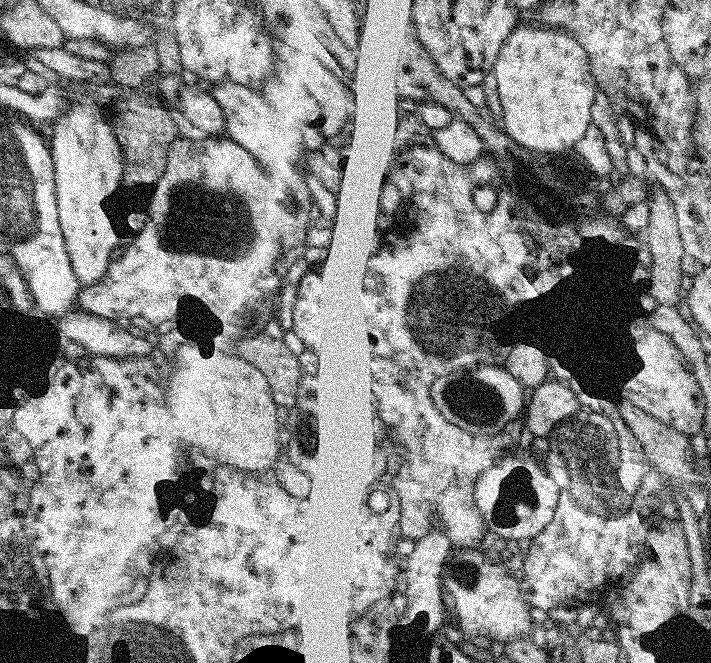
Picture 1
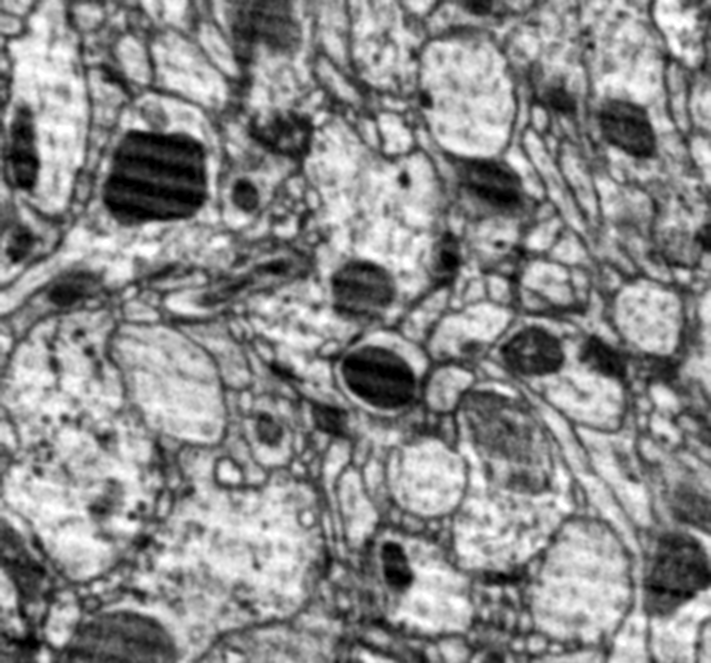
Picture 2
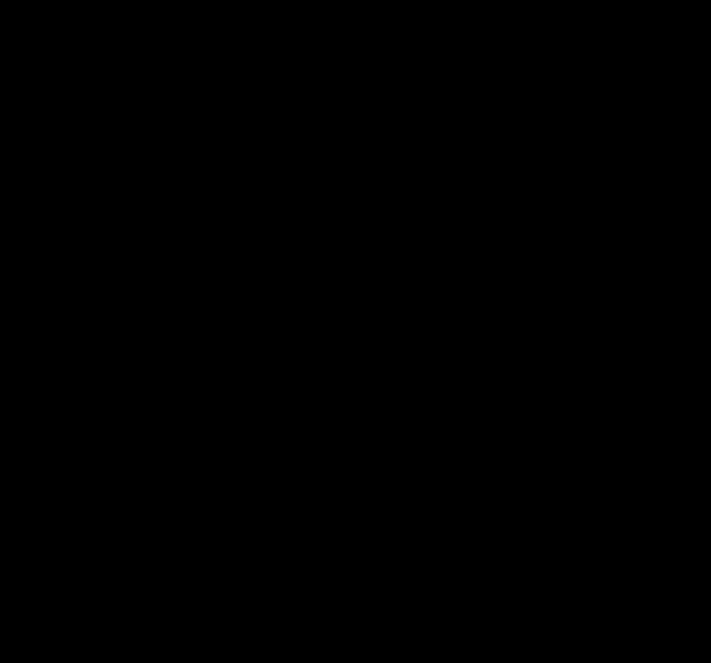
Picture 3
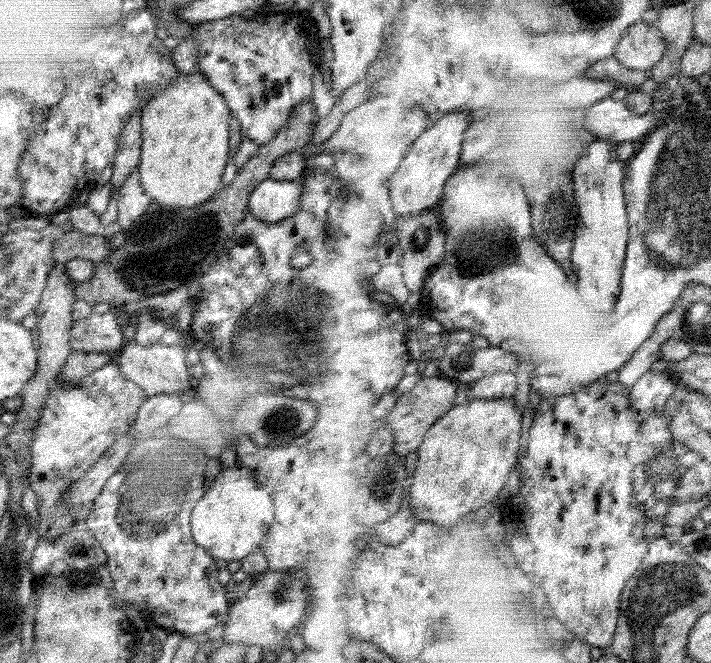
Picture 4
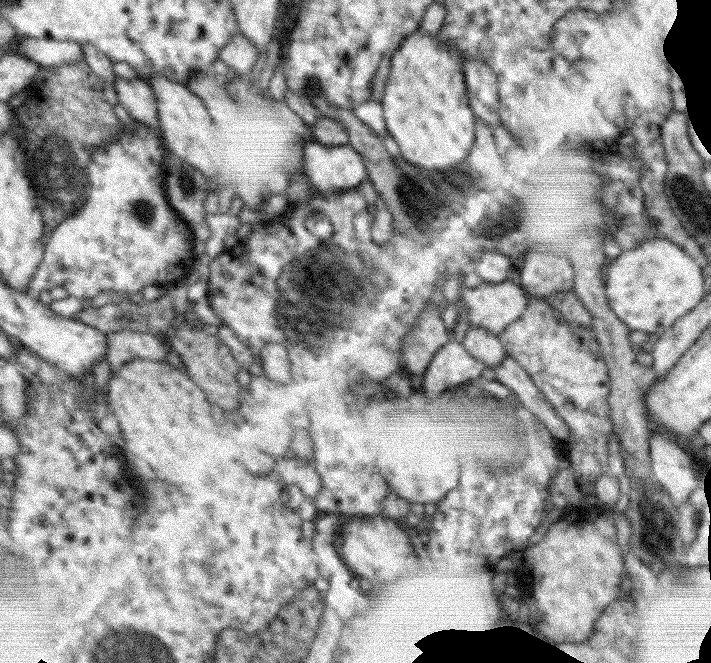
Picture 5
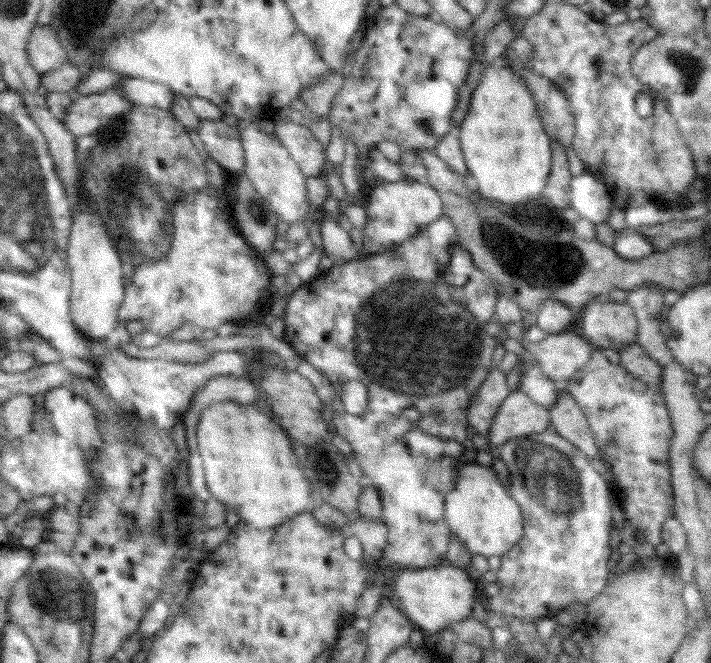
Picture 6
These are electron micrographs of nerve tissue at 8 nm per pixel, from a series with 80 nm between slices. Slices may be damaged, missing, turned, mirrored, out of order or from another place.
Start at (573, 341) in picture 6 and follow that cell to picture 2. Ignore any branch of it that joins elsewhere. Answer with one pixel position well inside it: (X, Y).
(464, 335)

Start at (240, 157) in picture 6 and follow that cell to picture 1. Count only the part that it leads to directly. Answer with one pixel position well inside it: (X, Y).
(202, 110)

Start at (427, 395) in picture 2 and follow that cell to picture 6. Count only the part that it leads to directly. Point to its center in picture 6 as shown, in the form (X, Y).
(519, 416)

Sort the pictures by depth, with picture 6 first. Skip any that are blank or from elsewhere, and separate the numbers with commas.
6, 5, 4, 1, 2

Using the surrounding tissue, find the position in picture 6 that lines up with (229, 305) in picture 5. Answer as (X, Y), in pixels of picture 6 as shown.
(309, 342)

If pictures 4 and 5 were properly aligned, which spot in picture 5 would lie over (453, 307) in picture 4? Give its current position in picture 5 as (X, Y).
(165, 261)

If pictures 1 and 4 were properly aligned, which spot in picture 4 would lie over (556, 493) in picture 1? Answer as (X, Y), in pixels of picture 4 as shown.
(193, 516)

